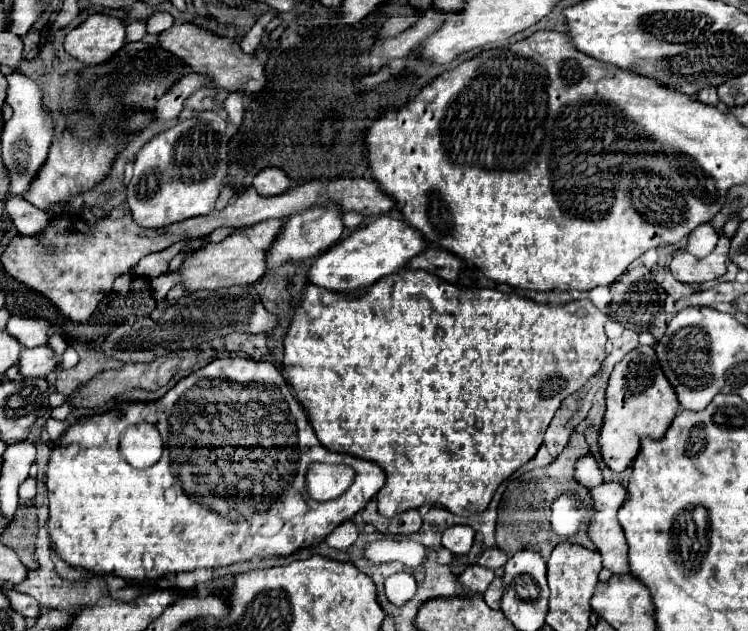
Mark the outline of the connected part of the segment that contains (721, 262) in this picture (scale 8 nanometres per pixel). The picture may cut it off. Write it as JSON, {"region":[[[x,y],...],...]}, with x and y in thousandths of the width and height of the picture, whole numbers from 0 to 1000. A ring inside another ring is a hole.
{"region":[[[964,371],[956,396],[945,409],[929,409],[926,403],[908,396],[894,418],[894,431],[902,437],[902,444],[916,450],[940,450],[948,444],[959,444],[972,428],[975,387],[977,380]]]}

